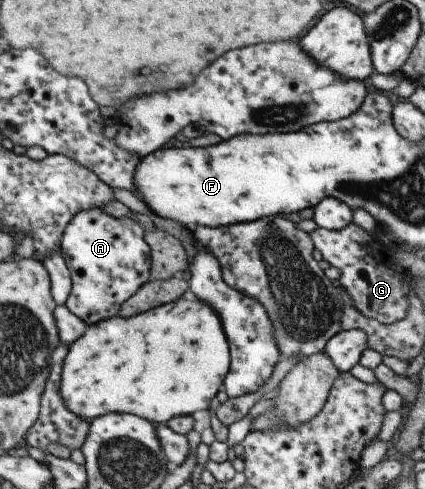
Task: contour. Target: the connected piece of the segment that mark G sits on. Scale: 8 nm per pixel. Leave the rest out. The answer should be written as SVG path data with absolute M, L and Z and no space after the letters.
M351 223L338 231L317 227L309 236L313 248L322 255L322 259L340 271L339 288L349 295L350 304L362 316L389 325L406 314L409 305L409 275L386 252L385 246L374 236L374 232L364 232Z

